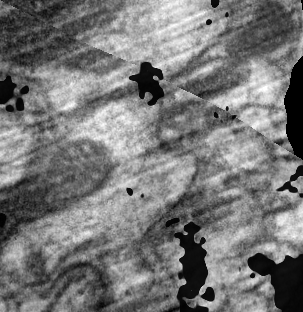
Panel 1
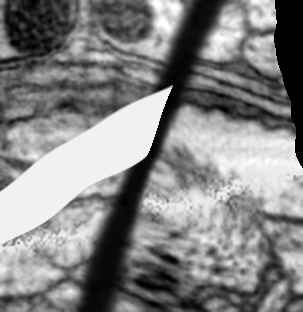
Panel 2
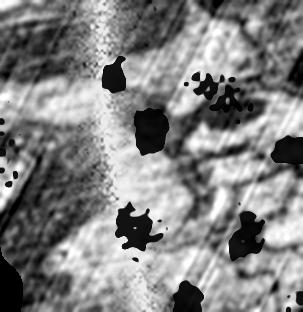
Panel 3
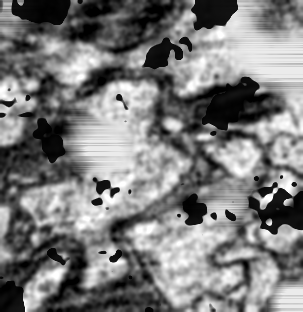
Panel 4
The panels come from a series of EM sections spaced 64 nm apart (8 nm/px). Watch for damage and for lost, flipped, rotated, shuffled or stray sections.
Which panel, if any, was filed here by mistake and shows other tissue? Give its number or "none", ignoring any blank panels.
2

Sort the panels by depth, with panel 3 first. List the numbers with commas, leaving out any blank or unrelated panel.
3, 4, 1

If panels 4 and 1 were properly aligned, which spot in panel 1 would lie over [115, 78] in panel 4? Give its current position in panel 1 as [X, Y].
[104, 99]

